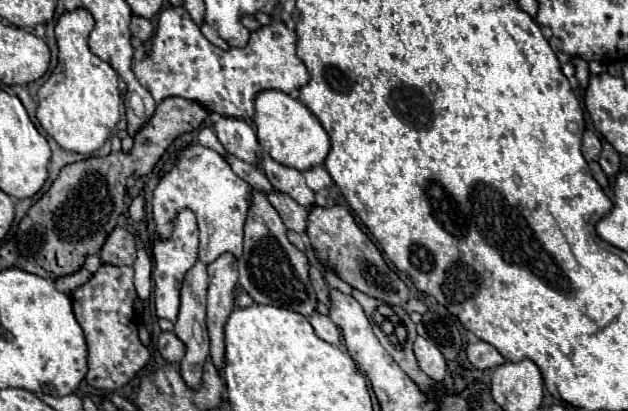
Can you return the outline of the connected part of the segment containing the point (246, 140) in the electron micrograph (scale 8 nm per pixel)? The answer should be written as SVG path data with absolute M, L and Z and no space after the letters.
M219 114L209 116L215 126L215 134L219 142L225 146L229 154L235 158L257 166L259 164L259 142L253 128L239 118L227 118Z

